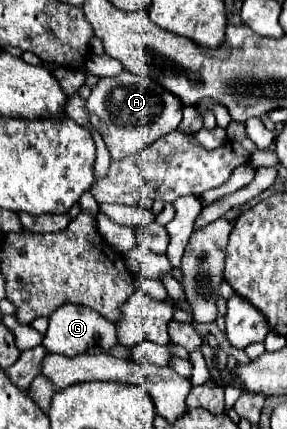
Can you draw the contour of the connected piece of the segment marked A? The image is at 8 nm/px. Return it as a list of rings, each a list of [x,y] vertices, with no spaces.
[[[129,70],[113,78],[101,78],[91,90],[87,110],[91,114],[91,124],[103,136],[113,160],[123,160],[131,154],[137,154],[157,138],[175,132],[183,120],[183,104],[175,94],[169,94],[151,78],[137,76]]]

